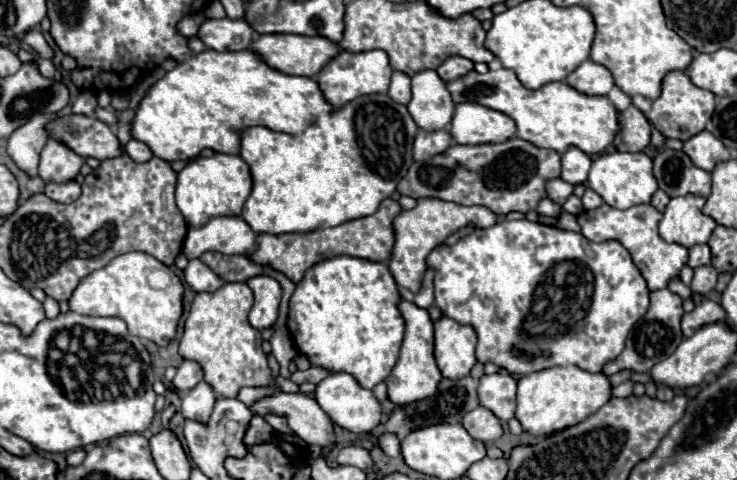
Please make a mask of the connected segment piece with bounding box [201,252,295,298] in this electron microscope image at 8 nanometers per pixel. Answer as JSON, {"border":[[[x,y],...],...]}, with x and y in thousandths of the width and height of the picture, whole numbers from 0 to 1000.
{"border":[[[278,525],[273,533],[273,546],[281,550],[292,571],[297,571],[297,579],[303,579],[308,588],[330,588],[330,583],[335,588],[338,579],[360,573],[373,579],[381,592],[381,600],[387,604],[384,621],[392,621],[395,608],[400,604],[400,592],[387,571],[381,571],[376,563],[368,563],[365,554],[346,550],[335,533],[327,542],[324,533],[308,533],[308,529],[300,529],[300,525]]]}

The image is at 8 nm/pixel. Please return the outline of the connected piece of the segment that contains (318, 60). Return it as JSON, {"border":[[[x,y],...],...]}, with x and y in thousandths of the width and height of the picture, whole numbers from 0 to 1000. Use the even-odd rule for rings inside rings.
{"border":[[[354,71],[341,88],[341,104],[370,146],[398,158],[427,158],[449,117],[455,117],[457,100],[446,83],[436,75],[403,75],[403,71]]]}

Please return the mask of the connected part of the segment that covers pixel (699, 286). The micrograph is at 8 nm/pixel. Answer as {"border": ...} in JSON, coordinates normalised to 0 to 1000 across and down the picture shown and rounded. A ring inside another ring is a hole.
{"border":[[[948,554],[943,558],[943,575],[938,588],[938,604],[946,613],[959,613],[973,592],[973,563],[967,554]]]}

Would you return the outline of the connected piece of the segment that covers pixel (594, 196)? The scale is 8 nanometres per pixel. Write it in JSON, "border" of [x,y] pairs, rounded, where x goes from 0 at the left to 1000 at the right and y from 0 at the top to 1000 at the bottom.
{"border":[[[796,392],[794,404],[791,404],[791,413],[788,413],[788,421],[791,421],[794,438],[805,438],[805,433],[813,433],[818,425],[818,413],[807,396]]]}

